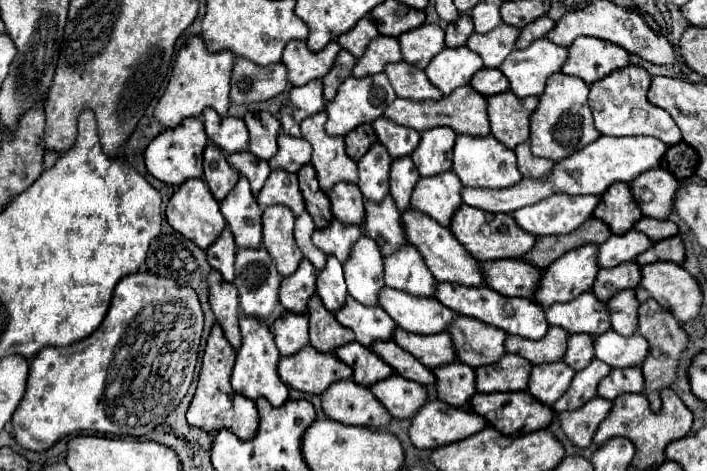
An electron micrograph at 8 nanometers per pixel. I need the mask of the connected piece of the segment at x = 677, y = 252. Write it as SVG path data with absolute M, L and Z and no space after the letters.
M678 236L670 238L670 240L660 240L656 242L648 252L640 254L636 258L636 262L640 266L646 266L646 264L654 264L658 260L668 260L668 262L674 262L674 264L682 264L686 258L686 250L684 250L684 244Z

